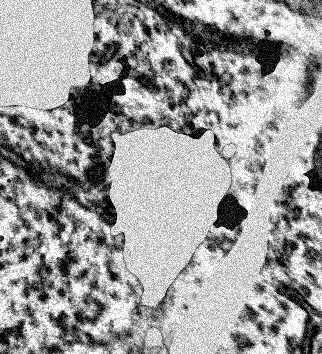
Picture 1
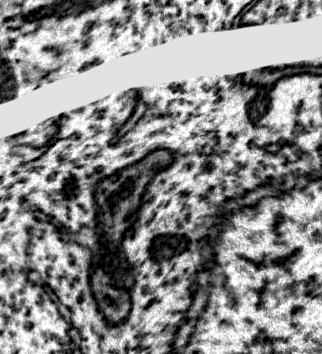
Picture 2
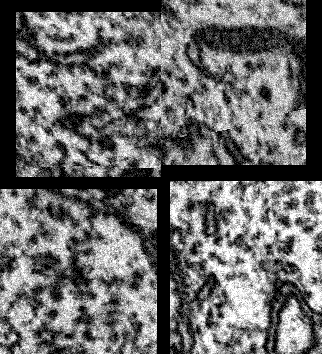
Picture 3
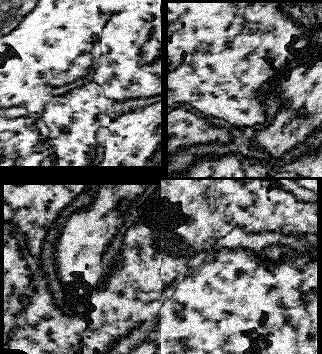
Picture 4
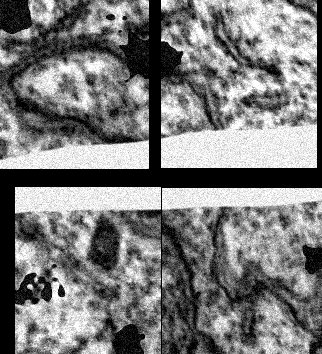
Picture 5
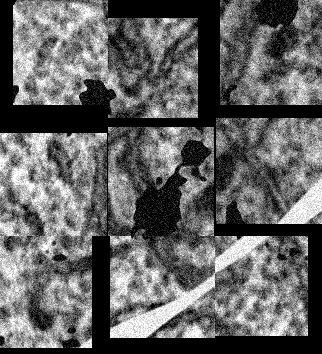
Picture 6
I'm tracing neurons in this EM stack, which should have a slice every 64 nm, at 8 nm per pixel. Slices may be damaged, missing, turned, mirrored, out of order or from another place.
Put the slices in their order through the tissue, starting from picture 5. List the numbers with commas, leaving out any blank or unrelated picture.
5, 4, 6, 2, 3, 1

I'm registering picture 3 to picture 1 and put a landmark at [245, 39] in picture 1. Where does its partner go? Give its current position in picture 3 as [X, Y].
[243, 36]

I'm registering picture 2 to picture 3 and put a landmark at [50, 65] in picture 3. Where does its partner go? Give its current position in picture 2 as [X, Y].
[74, 330]

